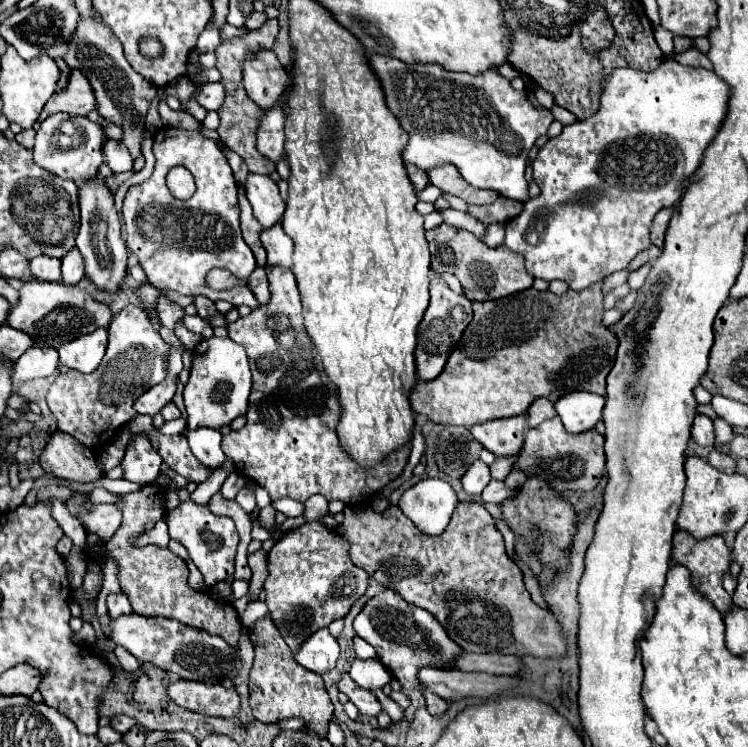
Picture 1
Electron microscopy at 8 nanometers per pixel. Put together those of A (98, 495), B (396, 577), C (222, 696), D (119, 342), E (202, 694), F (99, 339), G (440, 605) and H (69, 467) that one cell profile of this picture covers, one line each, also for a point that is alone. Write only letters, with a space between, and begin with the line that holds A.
A
B G
C E
D
F
H

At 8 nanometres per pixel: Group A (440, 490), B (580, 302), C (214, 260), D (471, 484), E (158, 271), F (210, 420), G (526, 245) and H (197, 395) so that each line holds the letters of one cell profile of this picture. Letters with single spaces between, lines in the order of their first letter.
A
B
C E
D
F H
G

